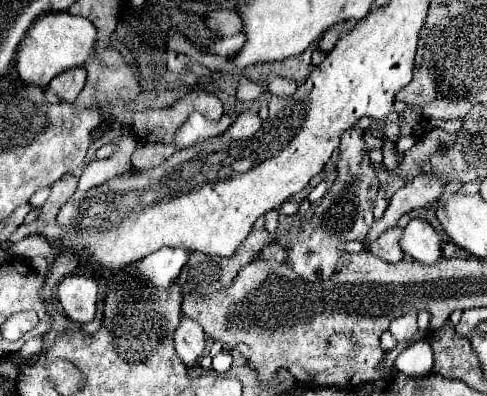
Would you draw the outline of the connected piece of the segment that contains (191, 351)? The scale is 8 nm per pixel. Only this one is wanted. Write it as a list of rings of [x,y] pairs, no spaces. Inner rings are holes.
[[[181,317],[181,323],[175,329],[175,351],[179,359],[187,367],[191,367],[199,359],[203,349],[205,349],[205,335],[201,325],[189,317]]]

